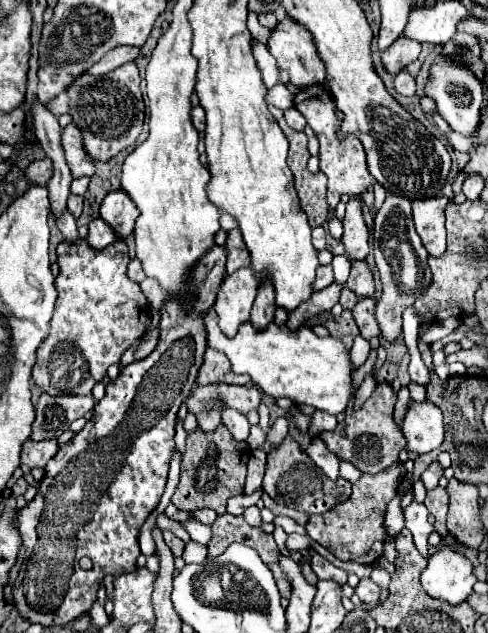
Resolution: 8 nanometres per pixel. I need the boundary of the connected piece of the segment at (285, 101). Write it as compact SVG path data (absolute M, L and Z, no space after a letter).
M278 83L272 89L268 89L266 103L274 105L278 109L288 109L288 107L292 107L292 93L282 83Z

